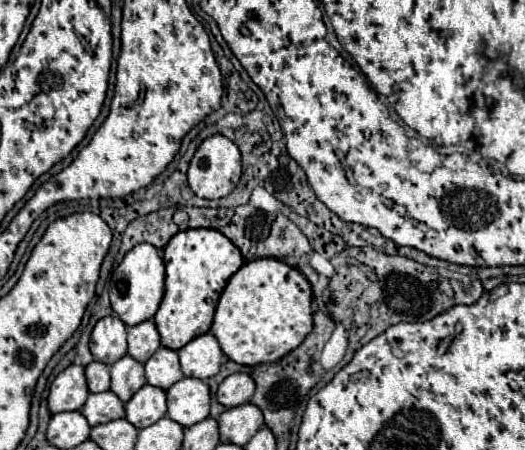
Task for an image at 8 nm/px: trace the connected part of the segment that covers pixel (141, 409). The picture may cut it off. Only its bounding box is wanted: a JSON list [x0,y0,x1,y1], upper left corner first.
[126,385,166,429]

